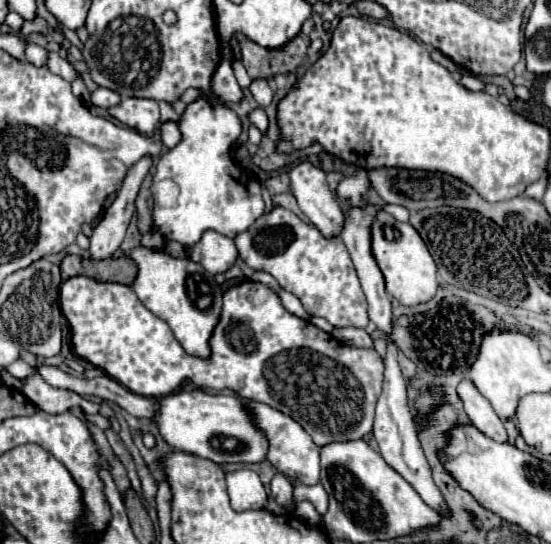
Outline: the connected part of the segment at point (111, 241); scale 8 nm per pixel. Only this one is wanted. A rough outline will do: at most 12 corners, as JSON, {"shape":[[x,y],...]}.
{"shape":[[153,159],[129,169],[117,199],[93,229],[91,259],[111,259],[135,213]]}

